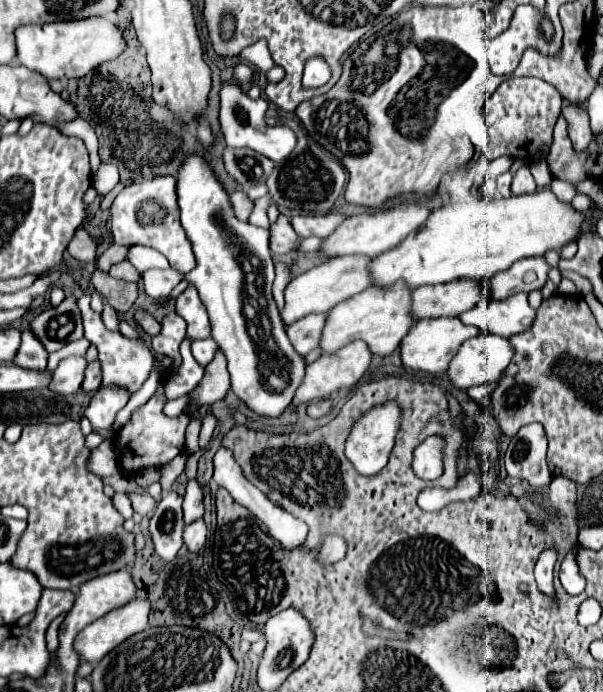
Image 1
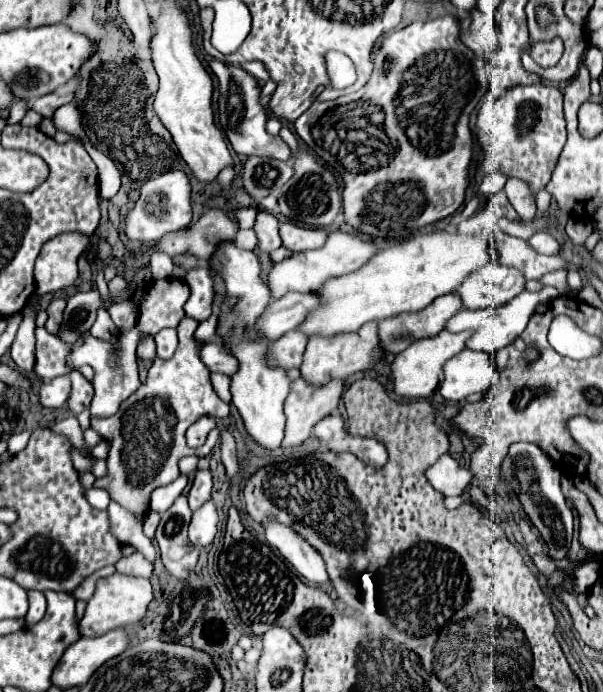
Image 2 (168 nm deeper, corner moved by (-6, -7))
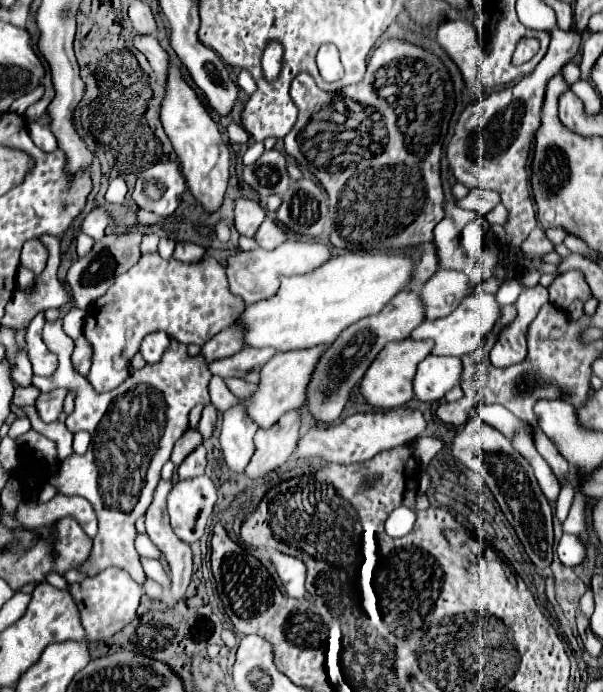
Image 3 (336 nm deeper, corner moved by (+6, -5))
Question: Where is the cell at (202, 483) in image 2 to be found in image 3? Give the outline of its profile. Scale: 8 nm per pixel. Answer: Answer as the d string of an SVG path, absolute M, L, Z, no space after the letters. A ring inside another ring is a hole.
M196 447L184 461L182 465L178 467L178 477L180 479L192 479L192 477L198 477L204 473L204 467L206 467L206 451L204 447Z

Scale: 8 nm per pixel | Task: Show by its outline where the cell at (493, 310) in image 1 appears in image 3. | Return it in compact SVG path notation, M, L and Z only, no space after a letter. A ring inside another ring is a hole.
M474 293L468 295L468 299L464 299L464 303L460 303L460 307L456 311L452 311L446 317L434 319L434 321L424 321L420 327L416 327L416 331L412 331L412 339L434 339L436 345L432 349L432 355L468 355L472 351L476 351L486 335L494 329L494 325L500 321L502 317L502 305L496 301L496 295L490 293Z

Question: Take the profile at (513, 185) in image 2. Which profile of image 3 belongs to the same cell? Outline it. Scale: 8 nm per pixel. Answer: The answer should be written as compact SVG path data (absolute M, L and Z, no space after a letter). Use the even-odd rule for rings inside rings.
M472 189L464 199L460 199L456 205L460 209L476 211L480 217L486 217L490 209L494 209L500 203L500 195L496 191L484 191L484 189Z

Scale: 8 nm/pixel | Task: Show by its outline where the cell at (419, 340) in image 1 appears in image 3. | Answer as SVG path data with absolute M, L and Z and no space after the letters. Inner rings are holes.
M404 339L404 341L388 343L388 347L384 347L384 351L380 351L380 355L368 367L368 371L366 371L366 375L364 375L362 383L360 383L360 391L366 397L366 401L372 407L394 409L394 407L406 405L410 399L414 399L412 379L416 375L416 367L418 367L420 359L424 359L432 351L432 347L434 347L432 339L426 339L426 341Z

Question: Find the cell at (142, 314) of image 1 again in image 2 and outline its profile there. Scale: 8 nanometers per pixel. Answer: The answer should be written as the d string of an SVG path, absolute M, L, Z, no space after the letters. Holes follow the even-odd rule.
M162 329L154 339L156 339L156 347L158 347L158 357L170 359L176 351L176 345L178 345L176 329Z

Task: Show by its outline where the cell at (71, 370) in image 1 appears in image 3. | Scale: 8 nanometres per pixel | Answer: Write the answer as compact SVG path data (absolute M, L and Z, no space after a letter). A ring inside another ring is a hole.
M34 385L30 387L18 387L14 391L14 397L12 397L12 403L18 405L18 407L26 407L26 405L34 405L36 399L40 395L40 389L36 389Z

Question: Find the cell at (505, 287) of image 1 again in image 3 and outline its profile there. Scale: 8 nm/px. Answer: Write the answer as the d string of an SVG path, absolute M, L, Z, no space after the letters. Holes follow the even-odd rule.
M438 269L436 275L422 287L420 295L426 305L426 319L438 319L452 313L476 285L470 283L466 271Z

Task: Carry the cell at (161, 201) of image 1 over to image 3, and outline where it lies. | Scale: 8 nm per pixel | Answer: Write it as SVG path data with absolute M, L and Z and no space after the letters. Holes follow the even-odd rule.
M166 161L138 175L132 199L140 209L152 211L158 217L168 217L178 209L184 189L186 181L178 163Z

